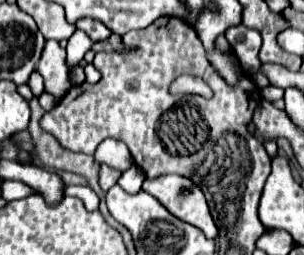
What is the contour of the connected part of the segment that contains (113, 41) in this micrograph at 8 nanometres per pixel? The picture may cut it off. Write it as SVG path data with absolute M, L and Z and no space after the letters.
M118 33L110 35L106 41L100 41L100 43L92 45L94 53L100 53L100 51L120 51L122 53L122 49L124 49L122 37L118 37Z

